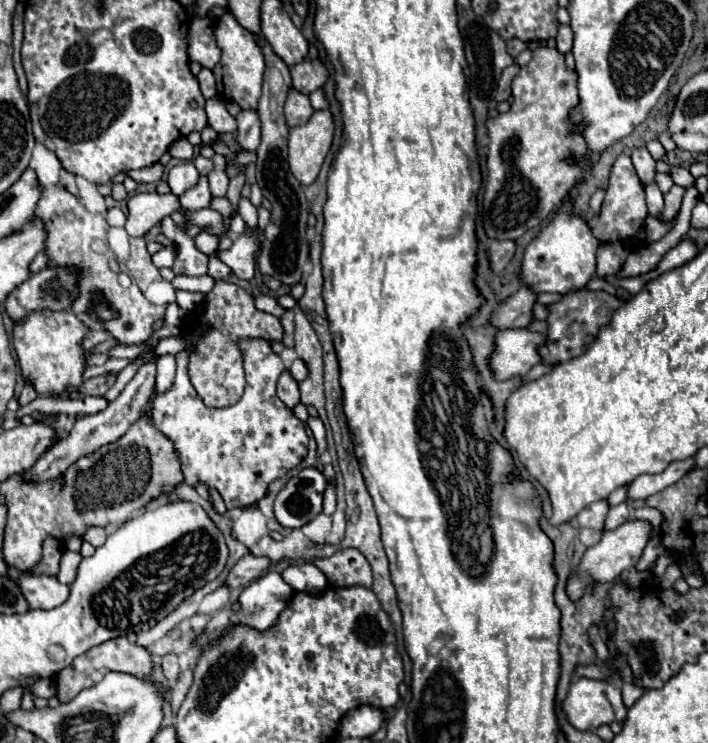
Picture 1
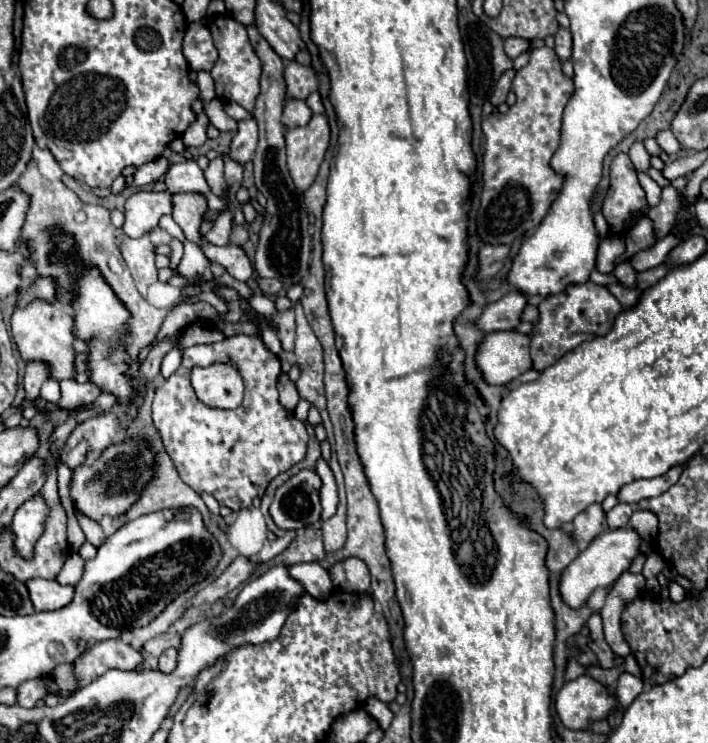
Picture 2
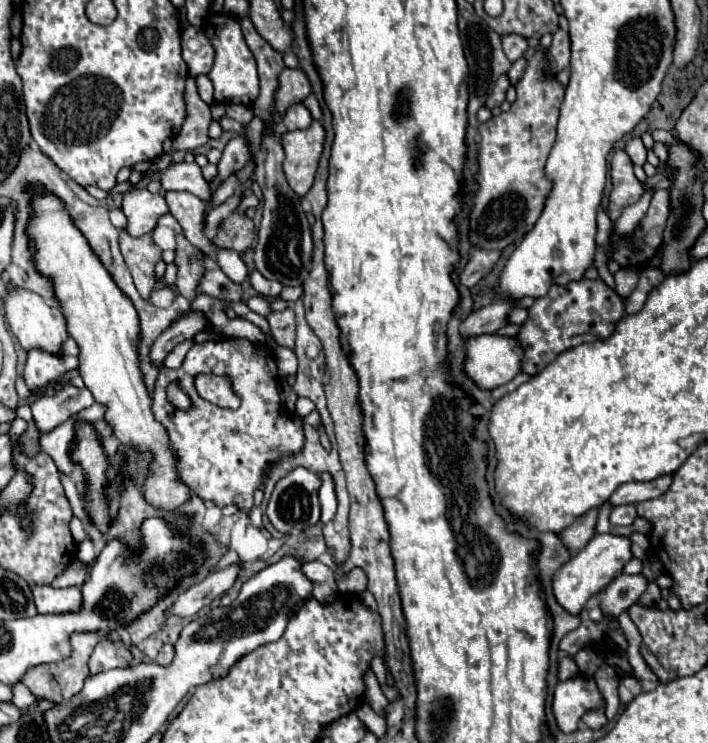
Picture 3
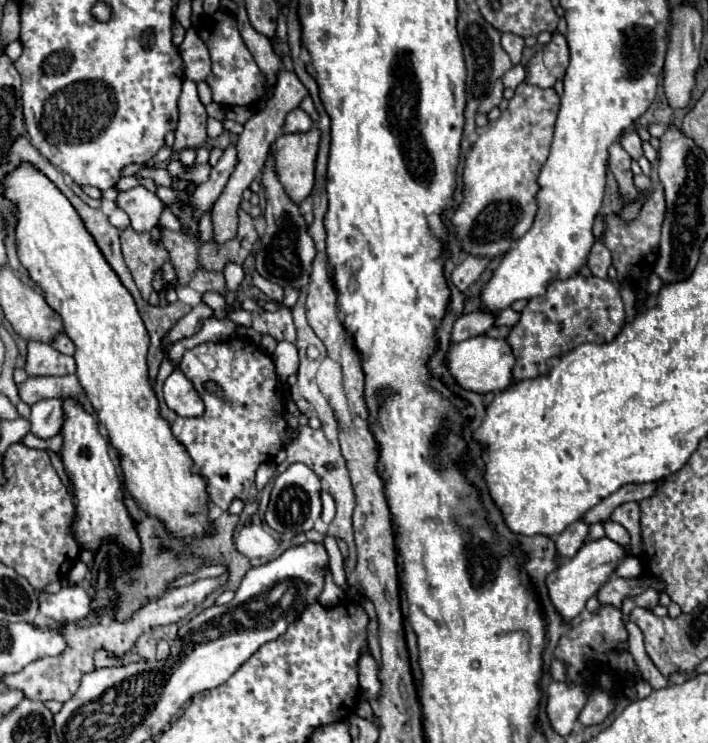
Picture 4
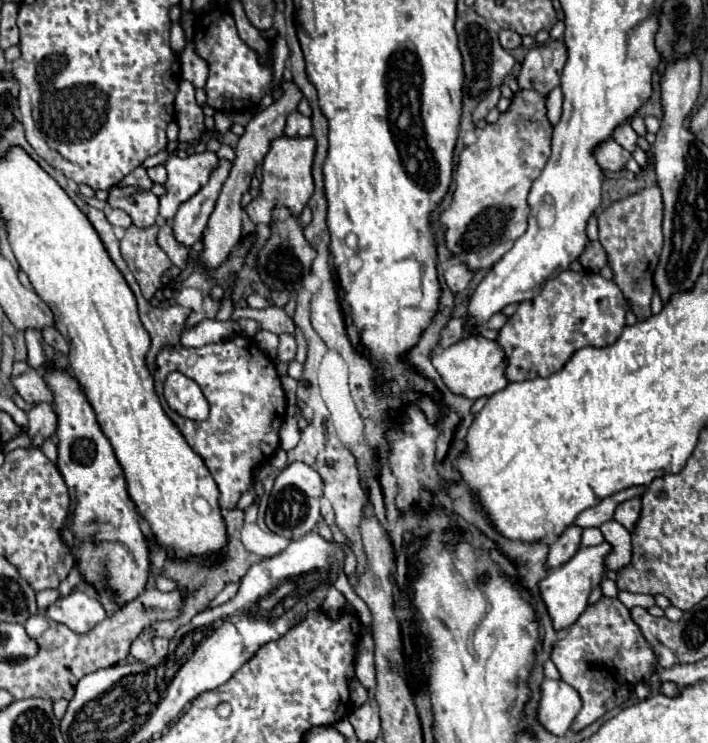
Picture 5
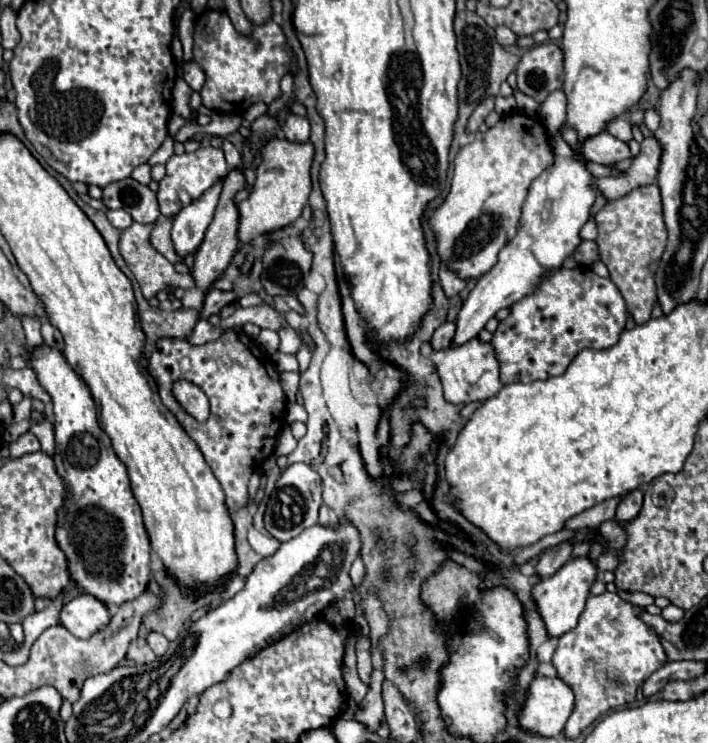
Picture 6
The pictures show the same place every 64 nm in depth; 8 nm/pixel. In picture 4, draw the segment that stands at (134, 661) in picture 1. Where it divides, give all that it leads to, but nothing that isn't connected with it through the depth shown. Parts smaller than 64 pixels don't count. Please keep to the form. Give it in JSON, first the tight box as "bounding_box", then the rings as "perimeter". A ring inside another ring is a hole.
{"bounding_box":[94,650,122,668],"perimeter":[[[98,650],[94,662],[96,662],[96,668],[106,668],[106,666],[120,666],[122,664],[122,658],[110,656],[106,650]]]}

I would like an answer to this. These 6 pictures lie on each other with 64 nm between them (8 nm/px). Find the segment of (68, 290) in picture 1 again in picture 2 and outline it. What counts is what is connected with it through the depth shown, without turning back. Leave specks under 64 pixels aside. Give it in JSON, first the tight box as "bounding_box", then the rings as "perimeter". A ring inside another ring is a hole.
{"bounding_box":[18,278,56,306],"perimeter":[[[42,278],[42,280],[36,280],[28,292],[20,292],[20,298],[18,298],[18,306],[26,306],[30,300],[34,298],[40,298],[40,300],[48,300],[52,302],[56,298],[56,284],[52,278]]]}

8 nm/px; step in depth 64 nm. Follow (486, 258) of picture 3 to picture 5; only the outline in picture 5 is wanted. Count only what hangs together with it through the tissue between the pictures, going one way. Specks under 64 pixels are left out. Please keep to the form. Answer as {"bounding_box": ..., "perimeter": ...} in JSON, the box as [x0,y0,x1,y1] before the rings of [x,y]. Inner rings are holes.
{"bounding_box":[444,264,474,294],"perimeter":[[[456,264],[456,266],[450,266],[448,270],[444,270],[444,280],[454,294],[462,292],[468,286],[468,282],[472,280],[472,276],[474,274],[466,268],[466,264]]]}

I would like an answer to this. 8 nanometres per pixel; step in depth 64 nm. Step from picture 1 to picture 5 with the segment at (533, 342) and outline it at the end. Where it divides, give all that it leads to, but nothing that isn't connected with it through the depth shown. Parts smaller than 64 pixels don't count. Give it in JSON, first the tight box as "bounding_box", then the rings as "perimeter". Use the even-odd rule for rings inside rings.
{"bounding_box":[430,334,508,400],"perimeter":[[[470,334],[464,340],[452,344],[450,348],[444,348],[440,352],[430,352],[430,358],[434,368],[442,376],[444,384],[448,386],[448,390],[456,396],[476,400],[482,396],[492,396],[494,392],[502,390],[508,384],[504,376],[504,368],[506,368],[504,350],[494,340],[488,340],[480,334]]]}

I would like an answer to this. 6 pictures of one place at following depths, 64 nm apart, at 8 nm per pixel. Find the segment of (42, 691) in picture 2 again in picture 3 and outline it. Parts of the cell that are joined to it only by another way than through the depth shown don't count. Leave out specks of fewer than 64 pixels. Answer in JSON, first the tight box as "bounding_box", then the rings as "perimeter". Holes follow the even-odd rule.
{"bounding_box":[10,682,36,710],"perimeter":[[[18,682],[12,686],[12,700],[10,700],[10,704],[14,704],[16,708],[22,710],[22,708],[30,706],[34,700],[36,700],[34,694],[22,682]]]}

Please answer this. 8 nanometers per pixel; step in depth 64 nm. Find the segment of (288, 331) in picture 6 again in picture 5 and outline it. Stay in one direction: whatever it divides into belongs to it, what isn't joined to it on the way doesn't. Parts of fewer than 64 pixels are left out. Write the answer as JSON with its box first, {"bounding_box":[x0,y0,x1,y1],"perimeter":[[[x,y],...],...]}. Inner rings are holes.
{"bounding_box":[278,334,296,376],"perimeter":[[[280,334],[280,346],[278,346],[278,374],[284,376],[286,374],[286,368],[288,368],[288,362],[294,360],[296,356],[296,340],[292,334]]]}

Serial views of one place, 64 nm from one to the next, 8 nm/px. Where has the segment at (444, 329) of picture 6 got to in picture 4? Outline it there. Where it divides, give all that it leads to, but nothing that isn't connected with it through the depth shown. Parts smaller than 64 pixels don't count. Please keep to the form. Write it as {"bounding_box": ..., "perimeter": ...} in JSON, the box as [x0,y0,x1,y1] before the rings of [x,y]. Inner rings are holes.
{"bounding_box":[450,312,496,344],"perimeter":[[[472,312],[472,314],[460,316],[460,318],[456,318],[456,322],[452,326],[450,340],[456,344],[456,342],[468,340],[472,336],[486,334],[486,330],[490,330],[494,326],[494,318],[496,318],[496,314],[490,314],[490,312]]]}

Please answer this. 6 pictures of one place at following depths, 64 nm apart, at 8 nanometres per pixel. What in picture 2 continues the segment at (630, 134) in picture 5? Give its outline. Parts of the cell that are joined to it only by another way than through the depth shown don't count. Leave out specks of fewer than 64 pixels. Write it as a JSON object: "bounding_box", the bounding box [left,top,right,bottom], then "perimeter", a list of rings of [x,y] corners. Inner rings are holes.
{"bounding_box":[628,142,650,172],"perimeter":[[[634,142],[634,144],[630,146],[628,156],[630,156],[630,160],[632,160],[632,164],[634,164],[636,170],[646,172],[646,170],[650,168],[650,154],[646,152],[646,148],[644,148],[642,142]]]}

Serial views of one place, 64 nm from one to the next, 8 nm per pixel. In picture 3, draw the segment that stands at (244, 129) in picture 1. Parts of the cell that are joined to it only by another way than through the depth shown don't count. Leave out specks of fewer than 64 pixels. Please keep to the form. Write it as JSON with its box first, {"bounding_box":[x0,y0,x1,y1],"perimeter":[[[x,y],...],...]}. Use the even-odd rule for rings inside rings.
{"bounding_box":[210,134,250,194],"perimeter":[[[240,134],[240,136],[236,136],[236,138],[232,138],[232,140],[226,144],[224,154],[222,154],[222,158],[220,158],[220,162],[218,162],[218,176],[210,182],[210,192],[214,194],[232,172],[240,170],[240,168],[248,162],[248,158],[250,158],[250,148],[248,148],[246,136]]]}

